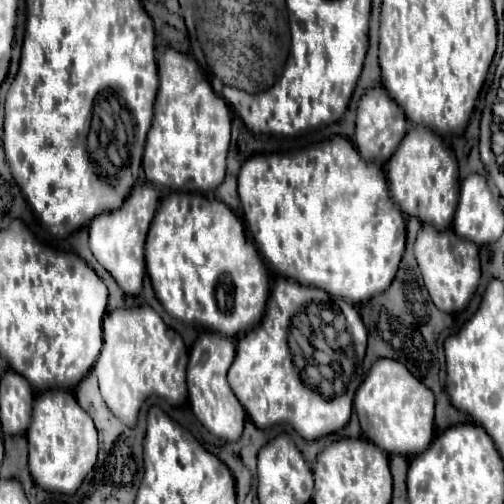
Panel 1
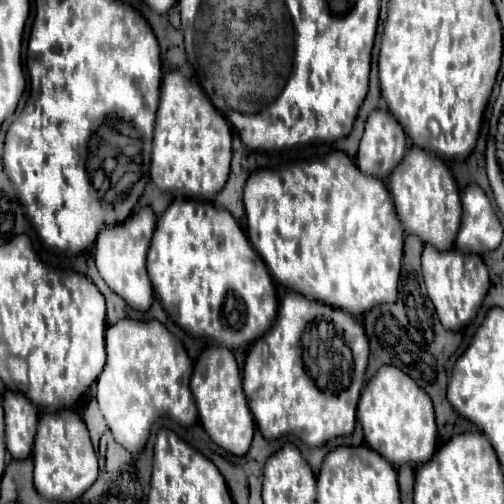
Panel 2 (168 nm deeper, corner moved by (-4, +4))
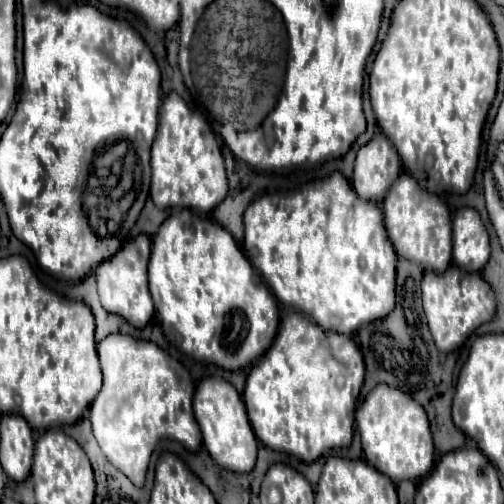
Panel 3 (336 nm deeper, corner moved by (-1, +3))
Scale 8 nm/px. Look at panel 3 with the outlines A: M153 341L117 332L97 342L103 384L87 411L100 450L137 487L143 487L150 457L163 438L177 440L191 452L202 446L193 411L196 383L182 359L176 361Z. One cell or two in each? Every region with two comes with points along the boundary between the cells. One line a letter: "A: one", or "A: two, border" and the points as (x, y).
A: one

